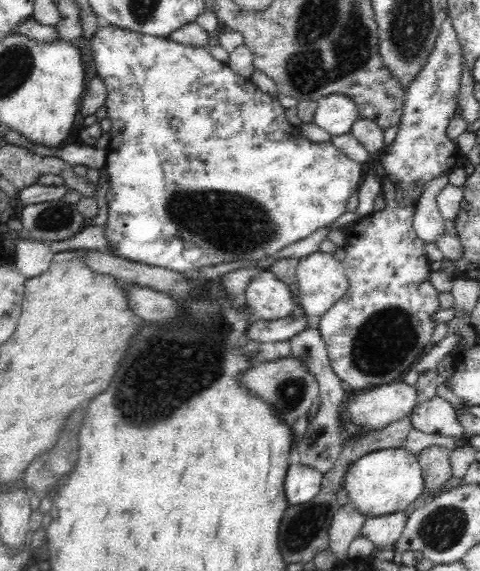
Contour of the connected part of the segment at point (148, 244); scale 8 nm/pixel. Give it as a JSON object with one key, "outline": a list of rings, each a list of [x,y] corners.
{"outline":[[[100,22],[99,31],[92,33],[88,47],[94,60],[94,69],[108,87],[105,106],[111,120],[111,140],[105,164],[109,185],[105,198],[109,220],[104,226],[108,240],[114,246],[113,255],[182,273],[196,271],[199,267],[214,267],[220,263],[262,261],[276,257],[276,253],[280,253],[284,247],[298,243],[346,212],[346,203],[358,191],[358,183],[361,175],[364,175],[361,164],[337,149],[331,140],[314,142],[302,136],[299,127],[288,123],[280,100],[274,100],[260,91],[254,82],[237,75],[230,66],[214,59],[209,49],[180,44],[170,38],[127,31],[107,22]]]}

